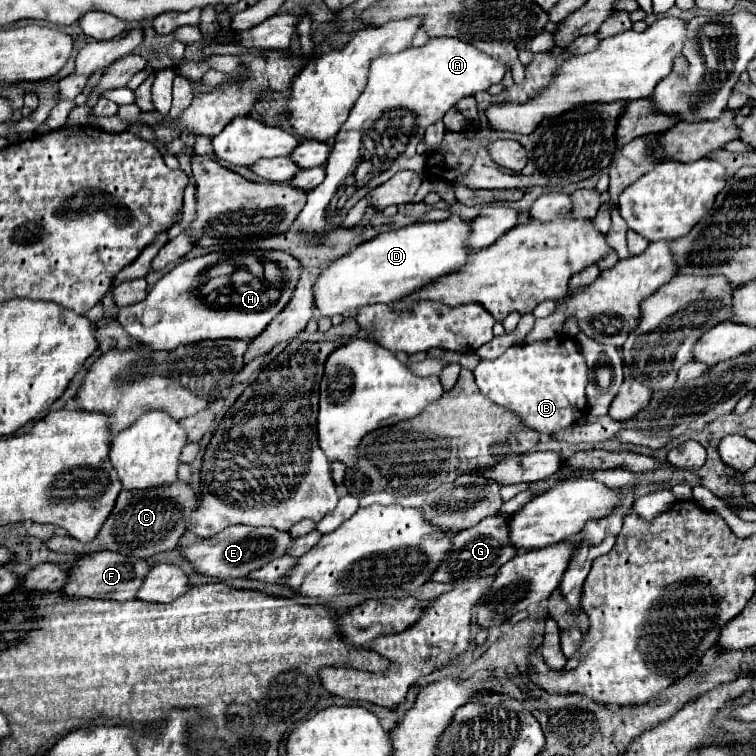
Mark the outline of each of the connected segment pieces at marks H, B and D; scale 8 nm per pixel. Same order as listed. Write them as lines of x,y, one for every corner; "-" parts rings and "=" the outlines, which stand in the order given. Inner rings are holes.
269,250
229,252
229,254
211,252
177,264
149,290
145,300
121,308
117,320
133,340
137,340
141,346
153,352
171,352
173,348
195,344
201,340
219,340
219,338
253,340
261,330
265,330
265,326
273,320
273,316
281,312
281,308
289,302
293,288
299,280
299,274
301,274
299,262
285,252
269,252
=
567,334
535,344
515,344
497,360
481,360
473,374
485,398
507,408
521,424
539,434
561,432
587,416
585,386
589,368
577,342
=
451,216
447,220
441,222
413,222
407,224
403,228
397,230
387,230
381,232
379,236
375,236
373,240
367,240
363,244
359,244
355,250
351,250
349,254
341,256
337,262
333,262
317,280
315,284
315,304
321,312
321,316
335,316
335,314
345,314
345,312
353,312
357,306
365,306
365,304
377,304
377,302
397,302
401,298
411,296
413,292
417,292
417,288
423,288
431,282
437,282
439,278
459,272
469,256
473,252
477,252
477,248
469,246
467,240
471,236
471,222
459,218
459,216

